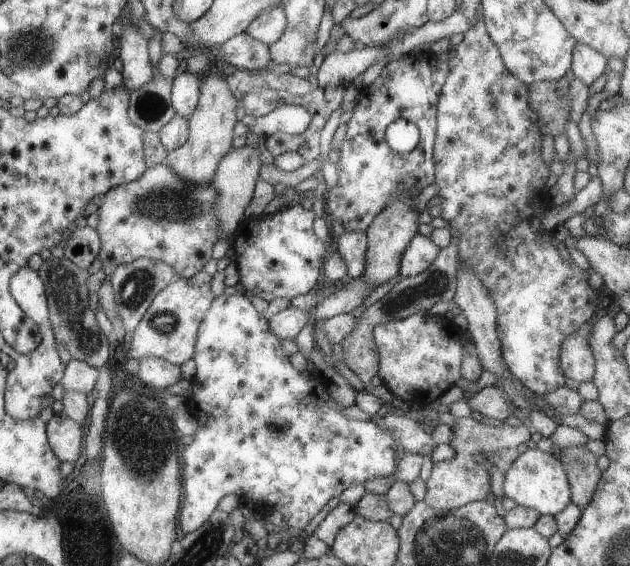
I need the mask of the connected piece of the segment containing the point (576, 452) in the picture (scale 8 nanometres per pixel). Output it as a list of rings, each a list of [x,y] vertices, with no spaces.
[[[584,445],[564,447],[560,452],[559,461],[567,476],[570,500],[580,510],[590,502],[600,478],[596,459],[597,456]]]

